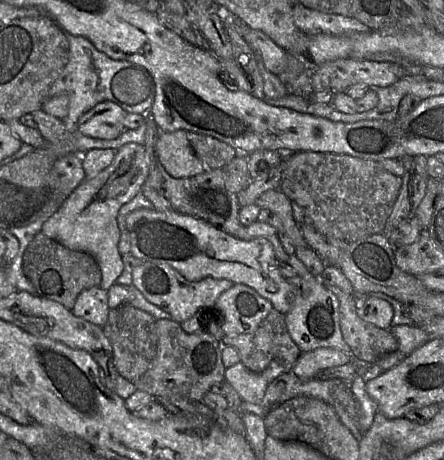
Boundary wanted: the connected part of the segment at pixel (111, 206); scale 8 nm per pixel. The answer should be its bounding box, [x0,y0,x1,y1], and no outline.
[41,144,148,291]

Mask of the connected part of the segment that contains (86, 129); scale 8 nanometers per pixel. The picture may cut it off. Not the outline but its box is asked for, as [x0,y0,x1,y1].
[77,101,128,139]

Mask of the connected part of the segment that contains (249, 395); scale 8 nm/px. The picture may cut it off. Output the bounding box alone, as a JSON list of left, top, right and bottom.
[225,362,270,405]

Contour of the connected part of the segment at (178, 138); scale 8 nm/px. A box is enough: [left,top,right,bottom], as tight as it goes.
[155,130,205,178]

